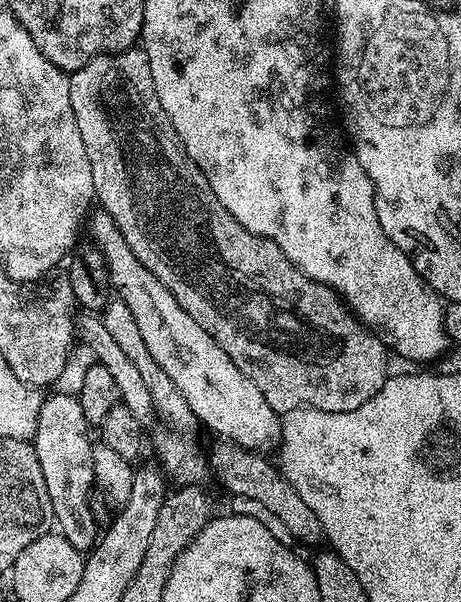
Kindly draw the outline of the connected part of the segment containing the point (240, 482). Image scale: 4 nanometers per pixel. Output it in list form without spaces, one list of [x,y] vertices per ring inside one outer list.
[[[216,442],[212,449],[208,448],[206,459],[211,471],[220,478],[220,484],[232,496],[242,498],[255,498],[257,502],[262,502],[266,510],[270,510],[283,524],[286,525],[289,537],[301,540],[304,544],[321,543],[324,540],[324,531],[314,518],[314,510],[302,502],[298,490],[290,486],[290,482],[280,473],[279,467],[267,460],[267,455],[250,448],[240,448],[237,444],[227,442]]]

